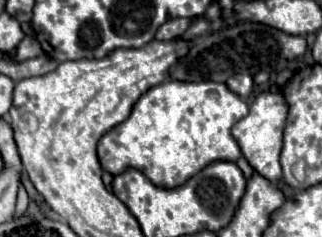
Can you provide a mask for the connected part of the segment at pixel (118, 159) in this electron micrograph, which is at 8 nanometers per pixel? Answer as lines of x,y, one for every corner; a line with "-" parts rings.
165,81
161,85
151,87
133,107
129,119
115,125
111,131
107,131
99,145
97,155
99,163
105,171
111,175
123,173
127,167
135,167
141,173
145,173
155,185
181,185
185,177
193,177
197,169
203,169
205,165
213,161
237,161
241,157
241,149
231,135
231,127
247,115
249,107
247,103
235,95
225,83
215,81

